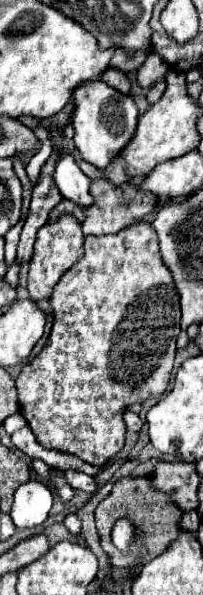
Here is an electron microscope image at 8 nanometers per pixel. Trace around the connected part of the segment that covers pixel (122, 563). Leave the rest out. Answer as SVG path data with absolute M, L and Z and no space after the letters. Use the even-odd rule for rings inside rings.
M142 475L142 477L122 477L114 483L110 495L106 495L100 501L100 505L96 507L96 529L98 529L98 535L100 535L100 545L110 557L114 557L112 566L116 569L124 569L130 575L134 569L140 569L144 563L148 563L152 559L152 553L158 555L168 547L168 543L180 531L180 527L178 527L180 515L182 515L182 511L178 507L174 507L174 503L170 503L170 499L166 499L164 493L158 493L150 487L150 481L148 481L146 475ZM120 517L128 517L134 523L138 523L140 541L134 543L130 547L130 551L126 551L126 553L118 551L110 541L110 531L112 531L116 519L120 519ZM152 517L154 517L154 525L152 525Z

